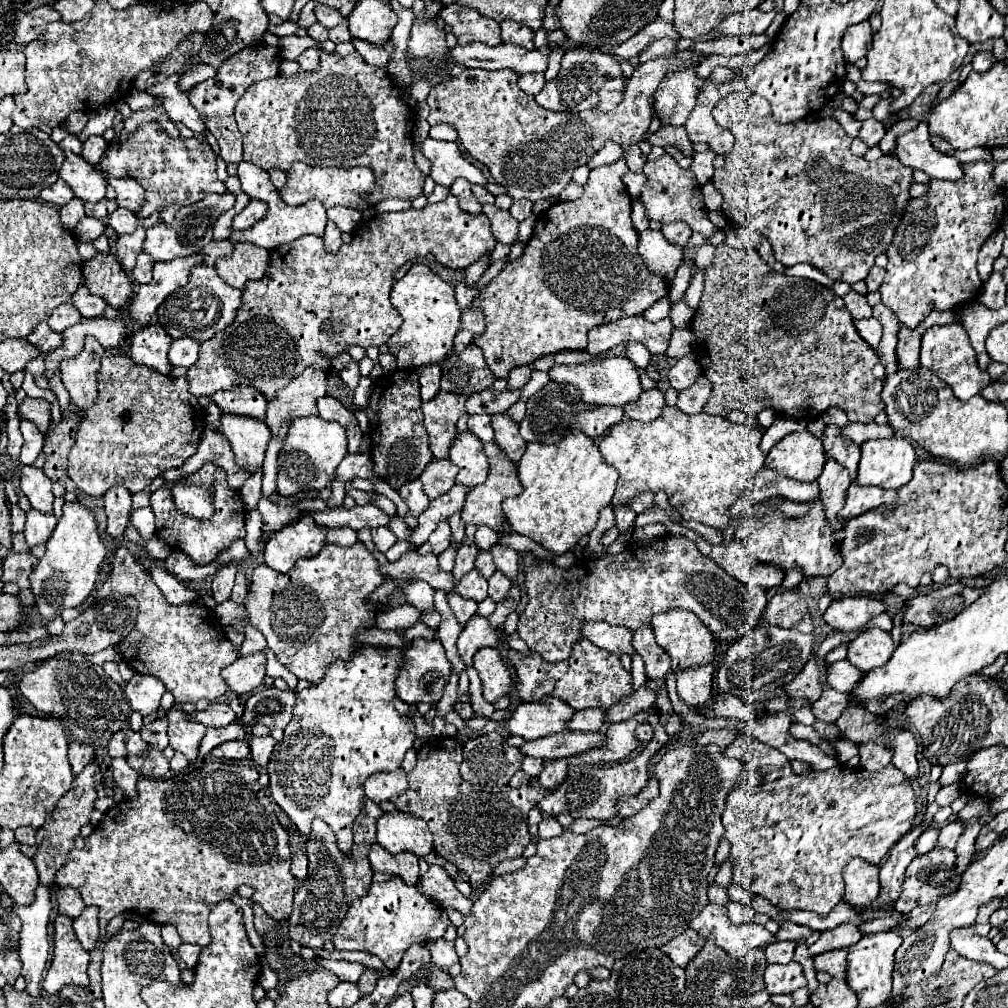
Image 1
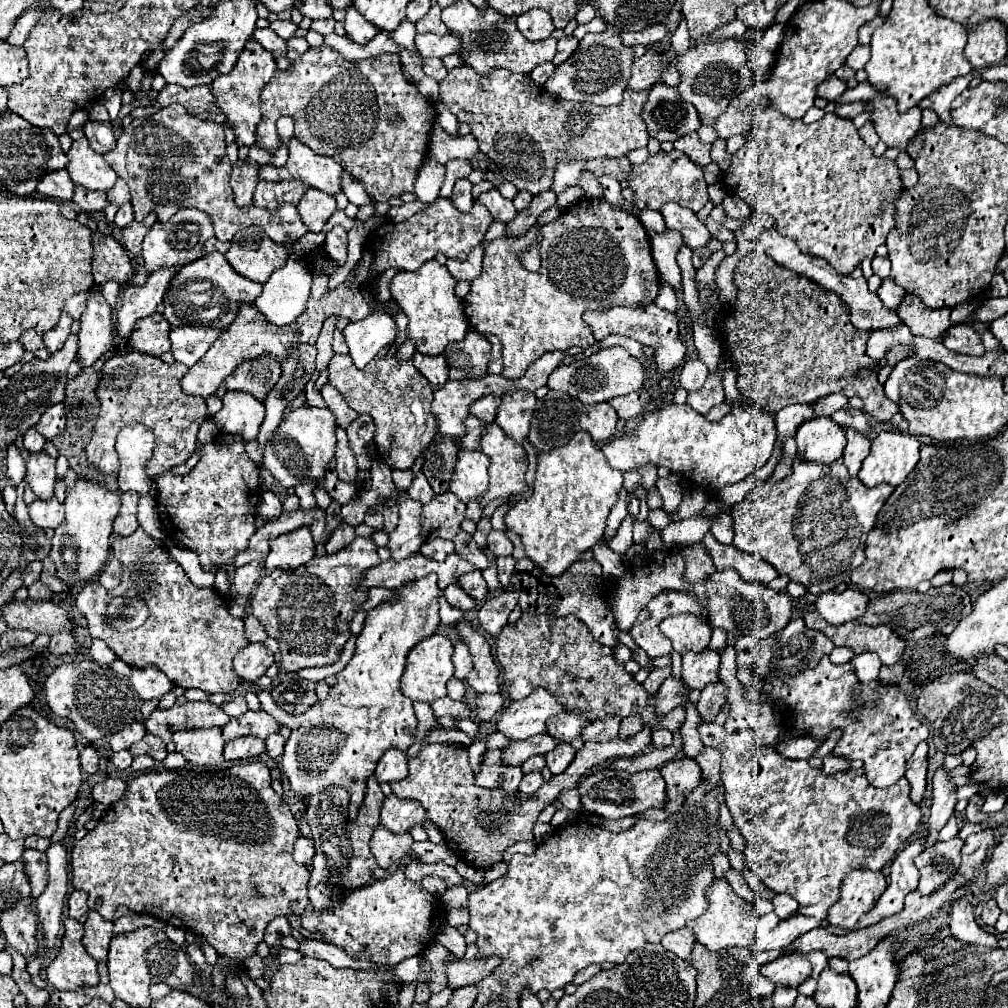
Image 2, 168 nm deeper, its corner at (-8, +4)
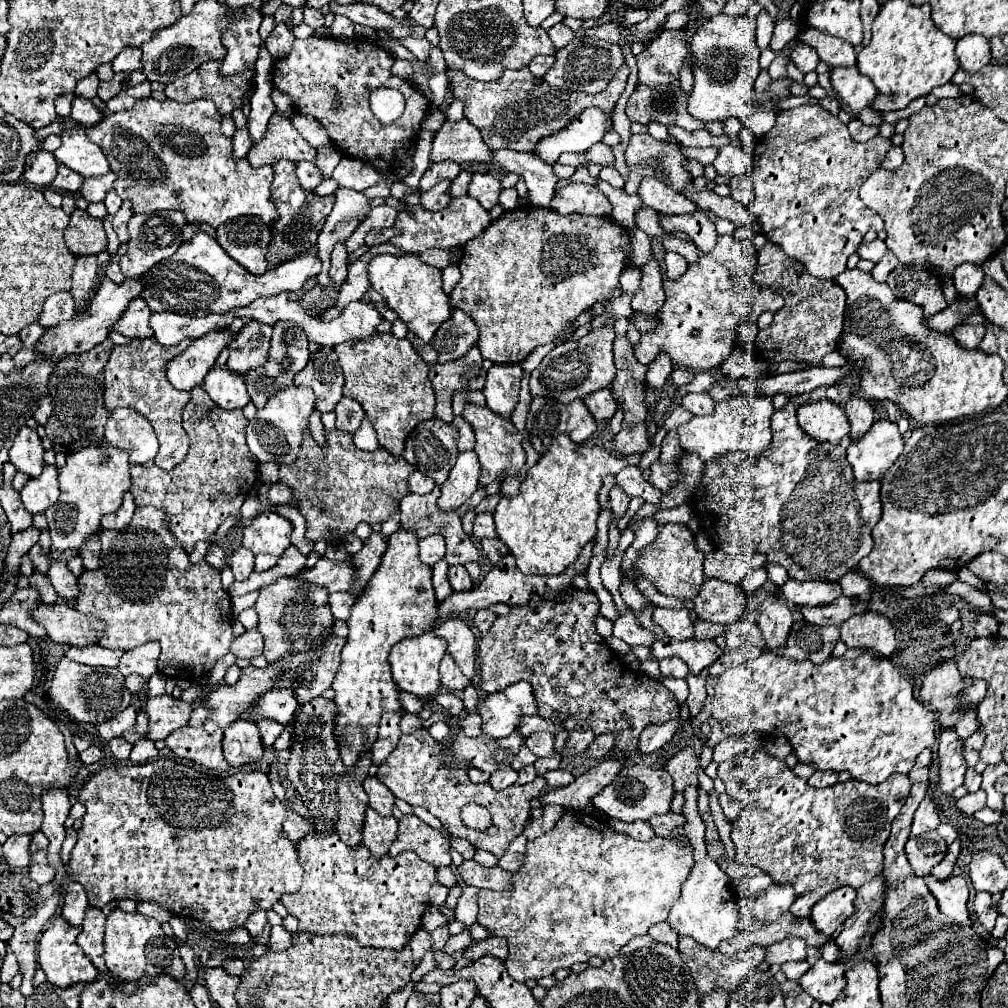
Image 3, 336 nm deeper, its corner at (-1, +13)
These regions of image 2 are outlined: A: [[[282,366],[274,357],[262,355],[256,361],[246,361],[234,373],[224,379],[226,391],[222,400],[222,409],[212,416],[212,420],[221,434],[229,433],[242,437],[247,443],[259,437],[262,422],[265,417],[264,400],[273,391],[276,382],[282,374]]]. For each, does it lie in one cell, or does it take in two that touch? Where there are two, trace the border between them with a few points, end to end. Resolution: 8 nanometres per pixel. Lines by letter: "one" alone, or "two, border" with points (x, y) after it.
A: two, border (227, 391), (238, 390), (251, 393), (262, 403)

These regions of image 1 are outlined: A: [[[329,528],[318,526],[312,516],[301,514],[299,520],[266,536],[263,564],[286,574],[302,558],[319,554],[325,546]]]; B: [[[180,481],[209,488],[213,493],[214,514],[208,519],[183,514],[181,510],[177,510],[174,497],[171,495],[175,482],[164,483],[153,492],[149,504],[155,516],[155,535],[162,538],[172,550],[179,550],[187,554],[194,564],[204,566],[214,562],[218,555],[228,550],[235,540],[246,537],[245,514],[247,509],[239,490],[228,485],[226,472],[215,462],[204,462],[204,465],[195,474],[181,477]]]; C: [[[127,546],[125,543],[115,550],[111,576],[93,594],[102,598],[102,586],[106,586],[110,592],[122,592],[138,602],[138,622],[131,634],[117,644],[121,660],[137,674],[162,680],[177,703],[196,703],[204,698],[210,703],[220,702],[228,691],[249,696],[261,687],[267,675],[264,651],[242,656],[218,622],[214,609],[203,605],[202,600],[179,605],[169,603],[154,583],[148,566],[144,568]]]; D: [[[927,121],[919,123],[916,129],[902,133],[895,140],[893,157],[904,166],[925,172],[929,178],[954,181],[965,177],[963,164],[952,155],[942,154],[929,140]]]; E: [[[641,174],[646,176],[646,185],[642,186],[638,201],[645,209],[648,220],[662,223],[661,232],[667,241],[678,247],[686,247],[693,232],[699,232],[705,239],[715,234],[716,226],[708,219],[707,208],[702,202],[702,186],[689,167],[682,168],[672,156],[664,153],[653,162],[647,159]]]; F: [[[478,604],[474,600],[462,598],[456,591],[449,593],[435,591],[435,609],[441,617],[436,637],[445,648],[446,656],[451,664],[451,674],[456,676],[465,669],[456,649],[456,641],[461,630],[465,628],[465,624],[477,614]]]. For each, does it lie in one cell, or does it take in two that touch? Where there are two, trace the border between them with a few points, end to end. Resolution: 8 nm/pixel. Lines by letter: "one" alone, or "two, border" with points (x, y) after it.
A: one
B: one
C: two, border (241, 655), (221, 670), (220, 675), (229, 690)
D: one
E: two, border (662, 225), (671, 221), (681, 220), (692, 232)
F: two, border (447, 593), (445, 596), (447, 604), (454, 617), (464, 625)

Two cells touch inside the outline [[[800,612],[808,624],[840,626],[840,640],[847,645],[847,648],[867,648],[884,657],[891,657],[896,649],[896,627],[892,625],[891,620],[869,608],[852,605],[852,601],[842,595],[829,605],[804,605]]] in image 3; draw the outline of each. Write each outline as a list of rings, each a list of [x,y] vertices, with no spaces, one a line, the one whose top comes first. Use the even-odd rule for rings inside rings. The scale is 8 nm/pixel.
[[[841,595],[835,601],[830,602],[829,605],[804,605],[800,612],[803,614],[804,621],[807,621],[808,624],[841,626],[853,615],[866,613],[866,609],[863,606],[852,605],[852,601]]]
[[[869,608],[848,618],[840,626],[840,640],[847,648],[867,648],[891,657],[896,649],[896,627],[891,620]]]

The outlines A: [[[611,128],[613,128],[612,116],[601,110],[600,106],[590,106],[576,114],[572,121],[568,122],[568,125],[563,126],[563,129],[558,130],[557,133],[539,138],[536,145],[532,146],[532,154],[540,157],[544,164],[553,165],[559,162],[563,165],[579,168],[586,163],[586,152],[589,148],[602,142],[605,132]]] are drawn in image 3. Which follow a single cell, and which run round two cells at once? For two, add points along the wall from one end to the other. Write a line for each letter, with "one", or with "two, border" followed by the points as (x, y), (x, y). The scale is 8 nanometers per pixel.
A: two, border (585, 152), (567, 151), (558, 158), (558, 161)

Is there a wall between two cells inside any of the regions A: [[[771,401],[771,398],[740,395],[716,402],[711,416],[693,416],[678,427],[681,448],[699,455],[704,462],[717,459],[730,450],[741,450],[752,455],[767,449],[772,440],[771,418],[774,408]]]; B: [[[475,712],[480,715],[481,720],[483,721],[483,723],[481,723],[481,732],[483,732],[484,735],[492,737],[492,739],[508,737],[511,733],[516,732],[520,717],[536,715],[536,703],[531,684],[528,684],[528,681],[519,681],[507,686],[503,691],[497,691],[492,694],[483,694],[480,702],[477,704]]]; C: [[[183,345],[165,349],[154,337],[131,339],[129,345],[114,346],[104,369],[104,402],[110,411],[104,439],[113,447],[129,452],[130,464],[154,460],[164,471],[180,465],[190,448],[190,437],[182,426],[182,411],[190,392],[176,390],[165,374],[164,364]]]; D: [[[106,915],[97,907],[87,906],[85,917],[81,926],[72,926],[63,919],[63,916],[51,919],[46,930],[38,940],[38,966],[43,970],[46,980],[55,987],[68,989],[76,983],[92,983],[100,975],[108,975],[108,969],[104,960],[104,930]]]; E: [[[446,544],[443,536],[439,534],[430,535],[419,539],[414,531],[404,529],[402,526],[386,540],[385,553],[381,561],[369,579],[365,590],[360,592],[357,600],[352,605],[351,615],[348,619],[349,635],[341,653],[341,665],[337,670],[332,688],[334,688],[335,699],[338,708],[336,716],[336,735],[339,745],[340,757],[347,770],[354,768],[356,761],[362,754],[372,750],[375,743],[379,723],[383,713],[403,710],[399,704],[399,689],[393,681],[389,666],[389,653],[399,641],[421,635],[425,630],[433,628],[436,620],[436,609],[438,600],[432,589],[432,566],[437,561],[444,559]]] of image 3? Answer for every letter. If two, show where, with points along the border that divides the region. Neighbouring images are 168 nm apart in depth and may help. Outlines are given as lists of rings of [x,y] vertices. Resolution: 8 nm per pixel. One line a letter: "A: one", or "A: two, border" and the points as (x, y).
A: one
B: one
C: two, border (110, 412), (118, 407), (130, 407), (149, 421), (158, 442), (154, 459)
D: two, border (80, 926), (81, 929), (76, 936), (76, 943), (100, 974)
E: two, border (419, 539), (417, 542), (417, 555), (426, 564), (431, 566)

